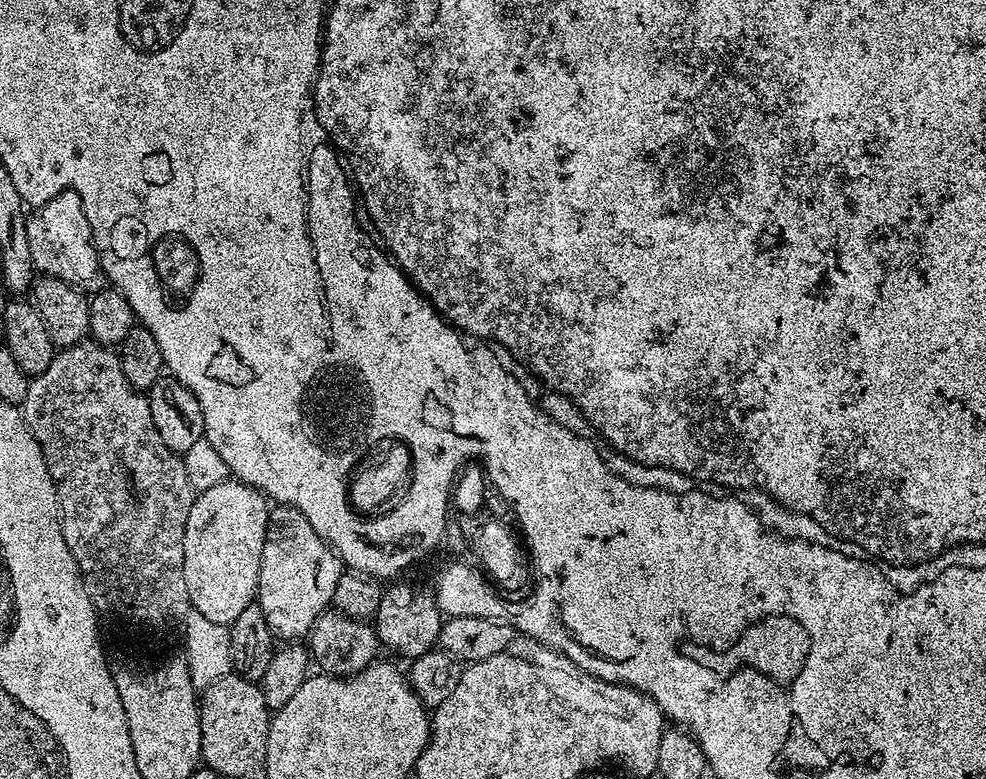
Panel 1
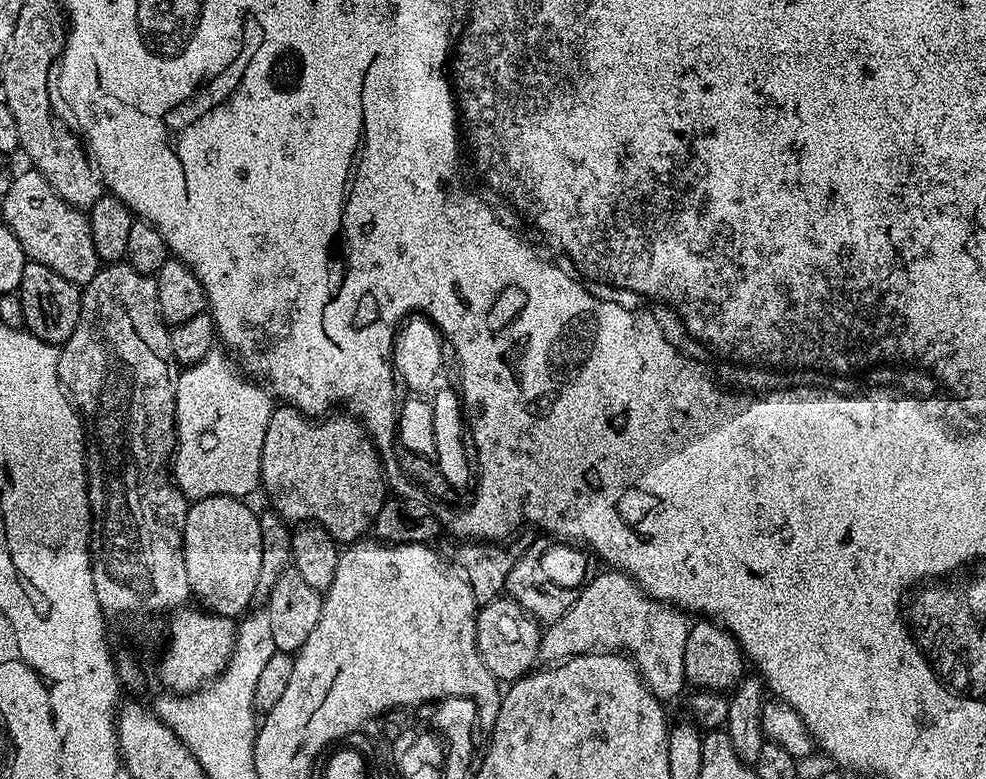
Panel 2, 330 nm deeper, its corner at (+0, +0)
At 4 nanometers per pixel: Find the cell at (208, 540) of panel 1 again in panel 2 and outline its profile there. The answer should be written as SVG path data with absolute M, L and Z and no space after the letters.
M205 496L189 507L186 518L184 557L188 587L191 595L195 599L197 596L207 611L218 616L240 618L249 611L248 604L253 603L254 590L258 586L258 570L262 570L262 534L258 530L260 517L244 504L247 503L235 496Z

